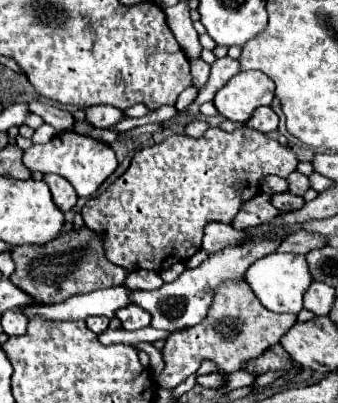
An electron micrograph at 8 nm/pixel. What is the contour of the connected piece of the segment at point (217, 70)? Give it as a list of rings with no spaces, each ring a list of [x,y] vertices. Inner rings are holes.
[[[222,57],[216,59],[210,67],[210,77],[206,85],[198,91],[196,100],[188,107],[186,115],[194,118],[200,113],[200,106],[206,101],[212,101],[220,85],[226,83],[232,75],[236,75],[238,69],[238,61],[230,59],[230,57]]]

